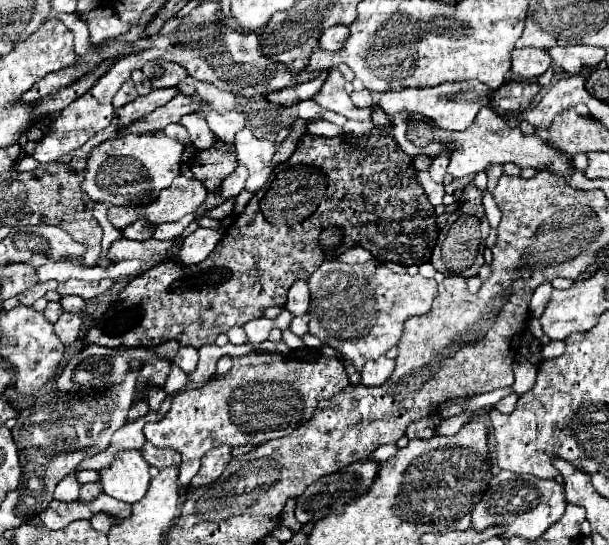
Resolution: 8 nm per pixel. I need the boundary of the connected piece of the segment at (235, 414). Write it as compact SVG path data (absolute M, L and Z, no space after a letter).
M250 353L244 357L234 359L232 369L206 383L200 389L190 389L174 397L170 413L158 421L158 423L146 423L144 435L146 439L156 447L172 447L182 455L182 467L180 467L180 485L190 487L190 479L200 469L200 459L206 451L220 447L220 445L260 445L270 439L280 439L290 435L296 427L306 423L318 401L334 397L338 391L342 391L348 385L348 375L344 371L342 361L332 357L320 357L316 361L300 361L296 357L276 355L276 353Z

